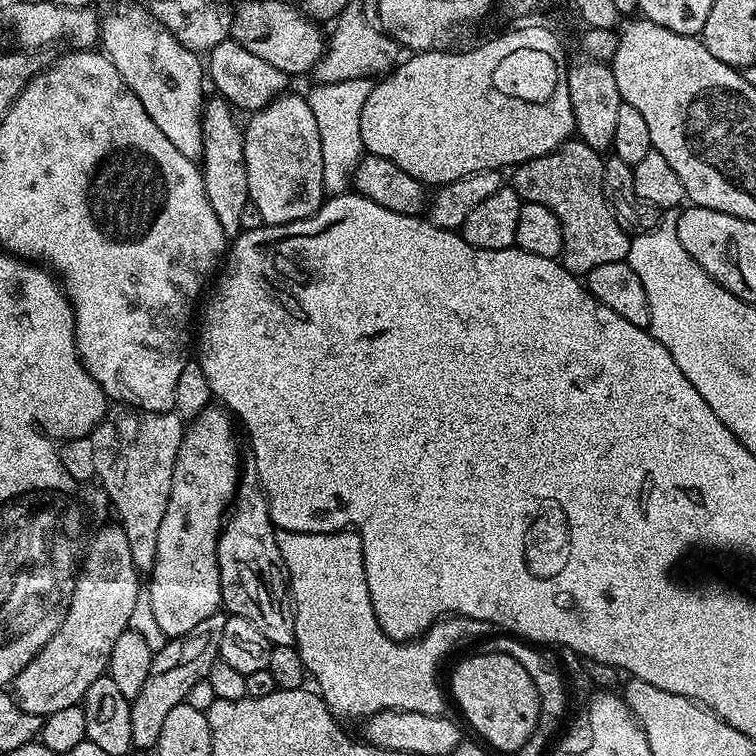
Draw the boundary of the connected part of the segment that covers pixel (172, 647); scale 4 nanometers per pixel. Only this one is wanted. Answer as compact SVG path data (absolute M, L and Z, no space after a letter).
M223 611L210 614L210 618L198 622L190 634L173 636L155 652L150 666L150 674L146 674L146 683L138 690L138 698L130 701L130 738L133 749L155 749L158 734L162 734L162 725L174 706L185 703L188 692L194 682L205 679L212 665L220 655L220 635L226 616Z

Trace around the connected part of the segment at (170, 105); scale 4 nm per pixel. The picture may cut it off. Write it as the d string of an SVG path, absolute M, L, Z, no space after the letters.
M116 8L109 16L103 17L100 26L99 43L102 51L110 62L114 62L114 70L122 74L122 82L142 102L142 110L150 118L154 118L154 126L174 142L174 146L186 158L199 161L204 155L204 106L206 95L204 96L204 84L206 88L206 68L202 63L201 57L192 52L166 26L159 24L153 18L151 11L144 8Z

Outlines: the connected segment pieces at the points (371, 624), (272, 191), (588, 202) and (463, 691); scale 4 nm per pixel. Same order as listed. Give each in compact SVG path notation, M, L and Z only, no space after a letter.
M345 530L343 532L285 532L277 531L276 541L278 542L278 550L282 554L282 562L288 574L290 581L290 595L294 605L294 615L296 618L296 638L294 646L300 652L300 657L304 663L304 671L309 677L316 679L315 687L318 689L320 696L326 702L326 706L337 721L357 720L363 722L368 717L385 712L386 710L398 710L399 712L417 712L418 714L430 714L431 716L439 716L445 711L444 696L446 700L446 692L440 689L440 684L436 681L436 667L440 664L444 652L448 652L452 648L455 640L463 638L467 632L477 632L480 638L487 637L493 631L493 624L490 622L482 622L474 618L466 618L465 616L449 615L447 618L441 618L435 624L428 627L428 631L423 633L419 638L401 642L391 640L387 634L378 626L378 618L374 614L374 606L370 602L370 594L368 593L368 583L366 582L366 574L364 573L364 543L360 541L360 534L355 530Z
M281 94L276 99L271 100L258 112L251 113L249 124L244 128L244 157L246 158L246 182L248 183L248 199L254 206L258 206L258 214L262 214L265 224L289 224L298 222L307 216L313 216L319 210L320 205L326 199L324 190L324 179L322 178L322 142L318 134L318 122L314 122L314 110L310 110L307 99L301 96L288 96Z
M573 138L552 152L515 165L512 180L510 176L510 187L523 203L546 206L546 210L558 218L564 243L562 263L566 271L577 278L587 277L590 270L606 262L628 259L630 236L618 226L616 215L604 196L603 169L601 153L583 140Z
M483 650L477 651L477 656L468 656L456 669L452 672L452 692L450 688L450 696L456 699L456 704L460 707L460 712L462 715L468 719L468 724L477 732L475 735L479 737L481 741L489 749L495 750L497 748L500 752L512 752L512 754L519 753L520 747L528 741L530 734L534 734L536 729L536 723L540 717L540 699L538 698L538 690L534 690L534 682L530 682L530 674L526 674L525 668L523 668L520 663L514 662L514 658L510 658L510 654L494 654L493 652L485 652Z

